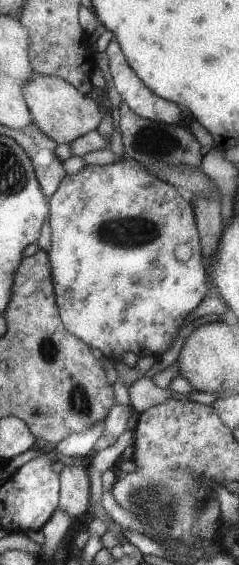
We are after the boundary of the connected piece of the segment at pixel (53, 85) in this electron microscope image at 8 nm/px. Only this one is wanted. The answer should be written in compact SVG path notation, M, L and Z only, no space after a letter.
M34 73L34 76L25 82L21 92L32 113L32 122L57 143L71 143L87 132L96 130L100 124L103 108L67 80Z

